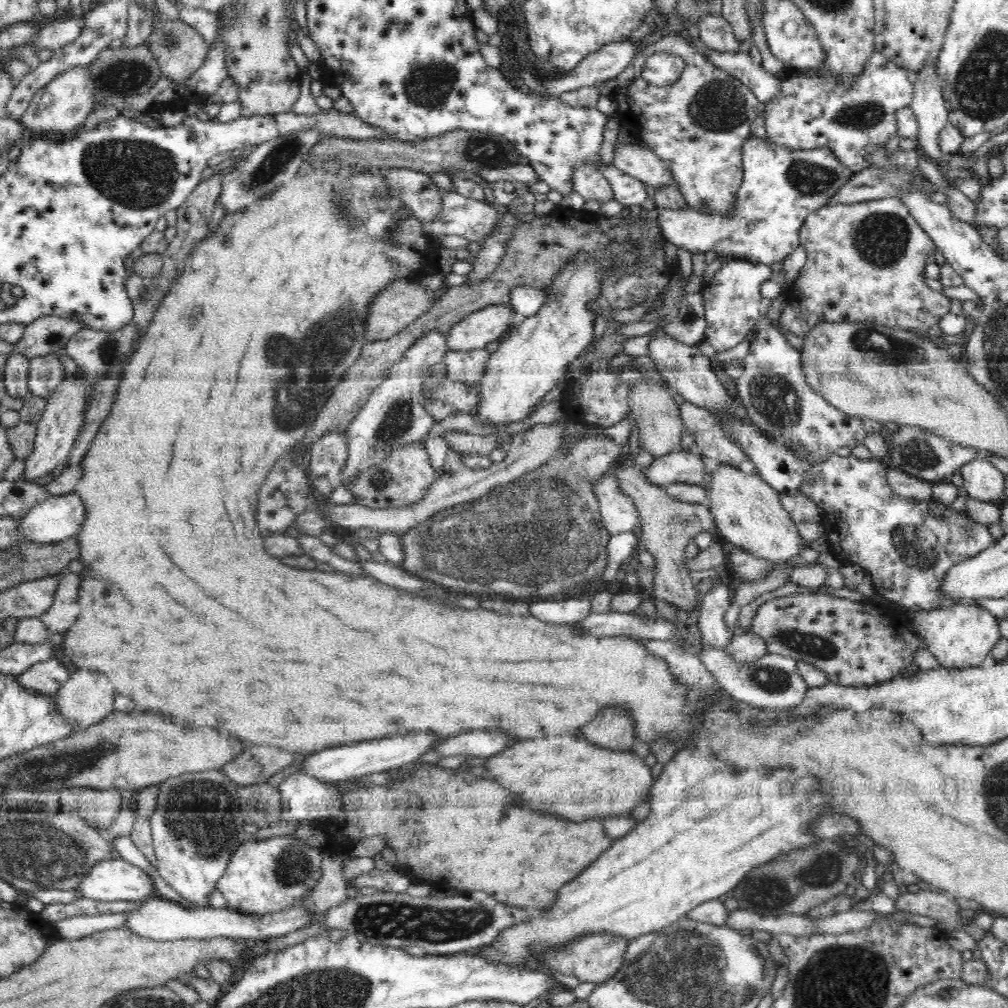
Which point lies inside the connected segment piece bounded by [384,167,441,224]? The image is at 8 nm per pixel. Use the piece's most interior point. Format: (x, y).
(417, 190)

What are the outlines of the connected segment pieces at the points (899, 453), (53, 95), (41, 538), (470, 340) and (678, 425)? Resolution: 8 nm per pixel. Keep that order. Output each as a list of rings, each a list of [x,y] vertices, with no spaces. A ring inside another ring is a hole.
[[[901,426],[898,434],[894,434],[888,442],[890,446],[890,466],[926,482],[940,482],[950,476],[954,470],[959,470],[964,464],[976,460],[981,453],[969,447],[962,447],[950,439],[932,435],[925,429]]]
[[[88,65],[74,66],[74,68],[58,74],[50,82],[46,82],[42,90],[38,88],[38,92],[29,102],[28,110],[21,116],[21,123],[26,130],[32,130],[38,136],[66,136],[66,134],[74,134],[82,128],[86,116],[90,112],[94,112],[94,106],[96,106],[96,100],[92,100],[95,84],[89,75]]]
[[[68,493],[50,496],[31,508],[18,528],[23,542],[58,544],[81,532],[86,512],[80,496]]]
[[[511,303],[491,304],[465,316],[446,333],[450,351],[484,349],[486,344],[500,340],[518,313]]]
[[[642,375],[642,378],[636,382],[632,396],[630,396],[631,414],[639,429],[640,449],[648,451],[655,459],[660,459],[674,450],[679,450],[680,438],[682,438],[682,432],[685,431],[685,425],[681,418],[680,405],[674,401],[673,393],[650,377]]]

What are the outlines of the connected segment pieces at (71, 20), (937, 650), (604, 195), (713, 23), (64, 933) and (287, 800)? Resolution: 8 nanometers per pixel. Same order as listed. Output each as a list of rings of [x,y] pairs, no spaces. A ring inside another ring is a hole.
[[[67,16],[65,19],[58,18],[56,22],[44,26],[34,36],[33,46],[36,51],[50,49],[53,52],[71,44],[84,30],[84,16]]]
[[[972,603],[940,606],[932,610],[913,610],[907,614],[907,624],[935,656],[941,668],[950,671],[974,669],[989,662],[990,650],[1000,638],[999,619],[986,609]]]
[[[584,163],[576,167],[572,174],[574,192],[578,192],[587,202],[598,201],[600,204],[614,200],[612,186],[607,178],[596,169],[594,163]]]
[[[704,15],[697,22],[700,39],[719,52],[740,52],[741,42],[734,34],[730,23],[719,16]]]
[[[128,912],[118,914],[96,914],[96,916],[72,916],[54,923],[53,927],[58,931],[62,939],[79,940],[86,939],[96,932],[125,928]]]
[[[300,771],[286,777],[278,788],[281,796],[279,820],[284,824],[294,822],[298,826],[301,820],[337,815],[343,808],[340,790]]]

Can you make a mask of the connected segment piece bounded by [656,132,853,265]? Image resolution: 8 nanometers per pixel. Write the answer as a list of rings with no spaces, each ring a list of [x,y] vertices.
[[[764,132],[762,137],[751,135],[744,140],[742,152],[743,179],[735,196],[731,216],[720,214],[715,217],[710,209],[692,206],[683,209],[656,207],[660,215],[660,228],[664,231],[668,242],[672,242],[680,250],[687,250],[694,254],[712,250],[725,258],[744,258],[767,265],[783,262],[784,258],[798,248],[800,229],[806,217],[828,204],[833,194],[850,180],[853,173],[840,164],[827,148],[791,150],[772,143]]]

